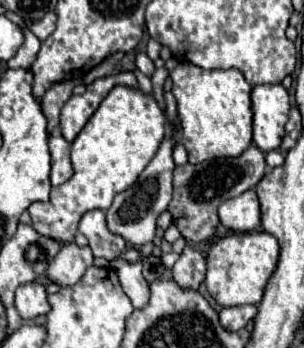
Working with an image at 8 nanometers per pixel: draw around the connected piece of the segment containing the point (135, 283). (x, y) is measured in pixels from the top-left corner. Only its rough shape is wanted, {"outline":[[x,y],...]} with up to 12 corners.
{"outline":[[111,262],[133,308],[147,306],[149,282],[141,262]]}

